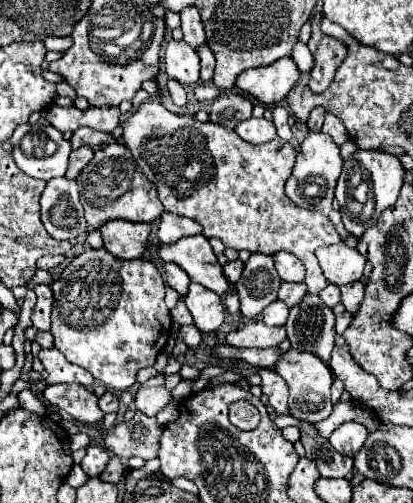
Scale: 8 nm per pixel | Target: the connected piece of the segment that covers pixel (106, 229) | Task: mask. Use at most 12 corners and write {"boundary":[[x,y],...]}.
{"boundary":[[106,221],[104,247],[118,259],[138,259],[148,223]]}

